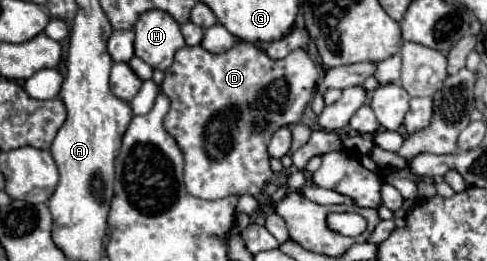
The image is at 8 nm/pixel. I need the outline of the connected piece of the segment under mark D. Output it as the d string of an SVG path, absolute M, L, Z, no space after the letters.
M237 42L231 50L223 52L223 54L211 54L207 52L203 46L185 46L181 48L177 54L175 54L175 60L171 64L171 68L167 68L165 72L165 80L161 84L161 92L171 100L171 108L163 120L165 124L165 130L177 140L179 148L183 150L183 156L185 156L185 188L191 196L195 198L203 198L203 200L217 200L217 198L225 198L225 196L243 196L243 194L251 194L251 196L257 196L261 194L263 186L271 180L273 176L273 170L269 168L269 152L267 152L267 144L271 140L271 136L283 128L283 126L291 126L295 122L301 120L307 104L311 102L313 94L315 94L315 84L317 84L317 68L315 64L311 62L309 54L305 50L293 50L289 56L285 56L283 60L271 60L261 48L257 48L255 44L251 42Z

